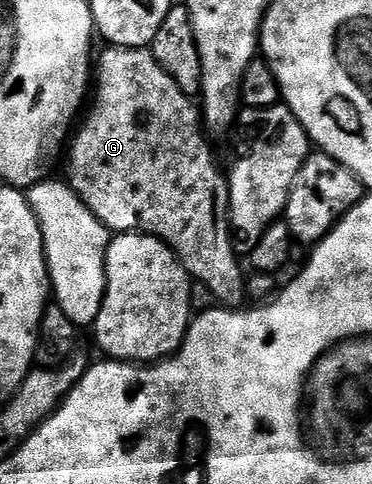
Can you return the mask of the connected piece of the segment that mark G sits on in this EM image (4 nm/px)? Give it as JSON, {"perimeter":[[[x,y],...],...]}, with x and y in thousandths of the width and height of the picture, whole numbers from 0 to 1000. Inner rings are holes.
{"perimeter":[[[296,95],[266,120],[261,114],[258,184],[218,252],[183,293],[188,329],[172,368],[220,419],[298,479],[401,483],[446,502],[524,585],[546,583],[597,622],[589,626],[648,634],[651,616],[664,614],[664,576],[656,566],[651,574],[645,527],[618,473],[618,380],[575,329],[535,213],[484,190],[473,165],[430,140],[401,101]]]}

